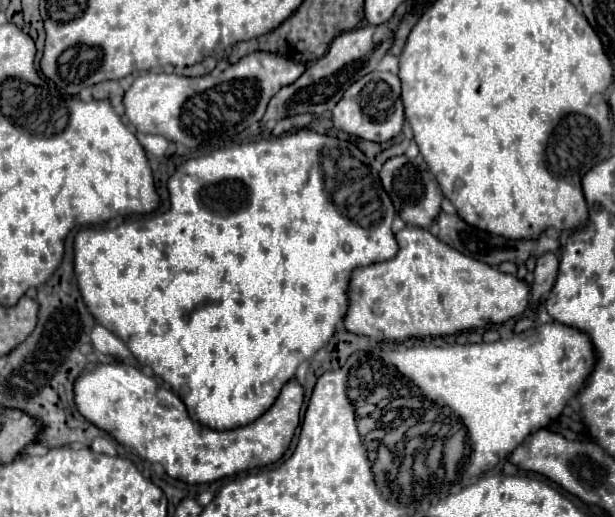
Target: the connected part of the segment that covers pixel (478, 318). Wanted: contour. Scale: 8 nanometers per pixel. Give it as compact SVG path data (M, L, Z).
M420 227L396 233L396 257L358 267L348 285L348 311L344 327L370 339L404 341L410 337L442 337L468 329L492 327L518 317L528 307L528 283L478 263Z

